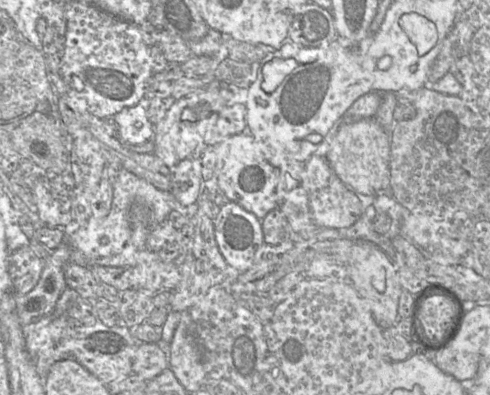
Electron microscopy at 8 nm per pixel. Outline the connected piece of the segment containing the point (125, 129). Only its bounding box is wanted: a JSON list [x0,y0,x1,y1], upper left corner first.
[113,103,154,146]

